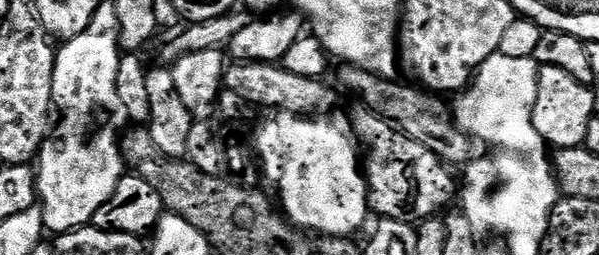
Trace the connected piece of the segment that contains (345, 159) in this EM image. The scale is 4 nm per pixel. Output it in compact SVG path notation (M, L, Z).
M281 111L274 117L276 119L269 120L260 129L253 147L257 152L261 171L263 167L264 173L275 182L275 187L279 190L278 202L283 214L289 222L308 233L354 236L354 231L369 216L369 192L367 177L361 166L360 148L343 135L342 129L333 120L327 119L331 117L304 117L294 115L292 111Z

